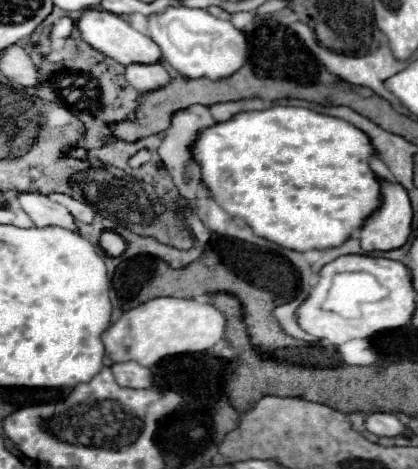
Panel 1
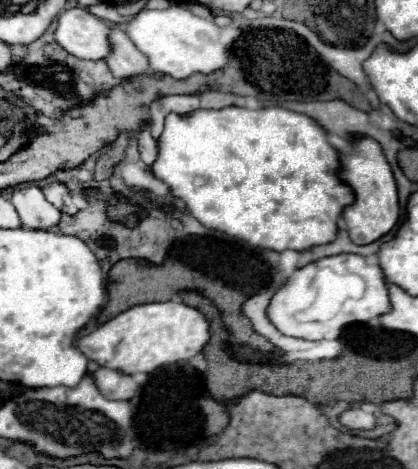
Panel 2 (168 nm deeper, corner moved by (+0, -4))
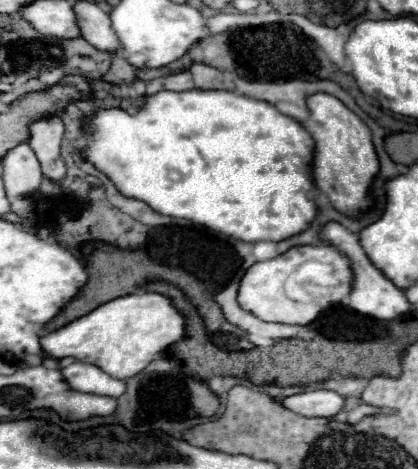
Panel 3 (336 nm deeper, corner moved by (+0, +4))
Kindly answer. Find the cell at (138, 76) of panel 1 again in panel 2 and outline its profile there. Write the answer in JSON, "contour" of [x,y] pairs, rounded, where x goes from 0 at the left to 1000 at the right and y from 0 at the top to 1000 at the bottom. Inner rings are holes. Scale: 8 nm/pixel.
{"contour":[[[282,55],[263,60],[258,85],[263,85],[263,111],[249,124],[249,132],[258,136],[263,154],[278,166],[306,166],[359,154],[354,124],[306,85],[306,77]]]}

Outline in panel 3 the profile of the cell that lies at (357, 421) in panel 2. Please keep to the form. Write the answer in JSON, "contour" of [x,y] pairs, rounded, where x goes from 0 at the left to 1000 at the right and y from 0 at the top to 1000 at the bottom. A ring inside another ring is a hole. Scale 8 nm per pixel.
{"contour":[[[751,832],[751,836],[727,836],[727,840],[694,844],[694,849],[675,849],[675,861],[722,887],[799,891],[809,878],[823,874],[828,849],[789,832]]]}

